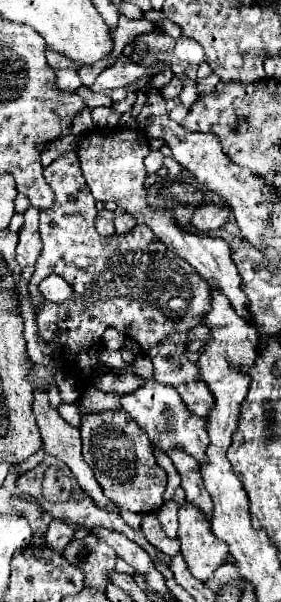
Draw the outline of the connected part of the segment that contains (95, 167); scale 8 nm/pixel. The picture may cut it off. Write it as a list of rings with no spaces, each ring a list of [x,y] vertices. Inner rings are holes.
[[[102,128],[94,130],[94,132],[90,130],[90,132],[82,134],[80,144],[78,144],[80,166],[82,166],[82,172],[86,176],[92,196],[98,202],[116,202],[126,212],[130,212],[138,224],[146,224],[158,236],[158,240],[162,240],[166,244],[168,250],[182,256],[208,284],[216,282],[222,288],[222,292],[228,296],[228,300],[230,300],[232,308],[238,312],[238,316],[248,320],[250,316],[246,312],[246,294],[240,288],[240,276],[232,262],[230,246],[226,244],[226,240],[190,234],[184,228],[178,228],[176,218],[170,214],[170,210],[156,208],[146,202],[144,180],[146,180],[148,172],[144,168],[144,158],[148,154],[150,154],[148,138],[140,130],[102,130]]]

